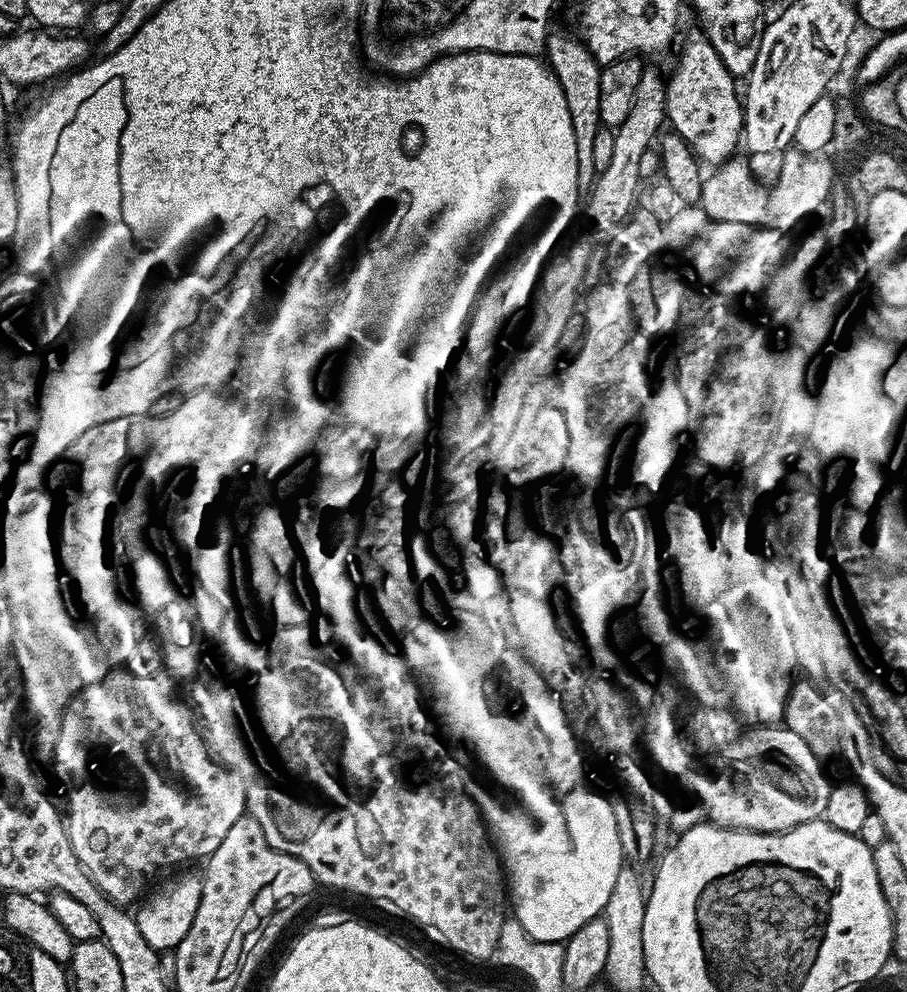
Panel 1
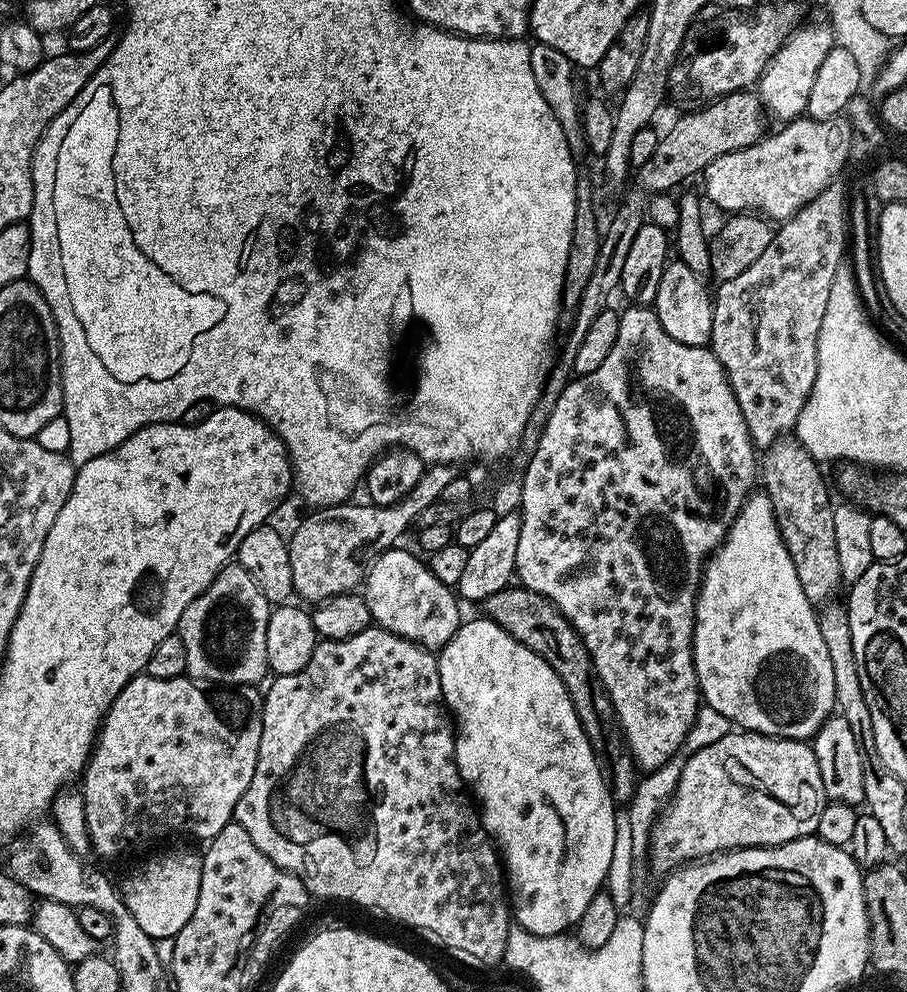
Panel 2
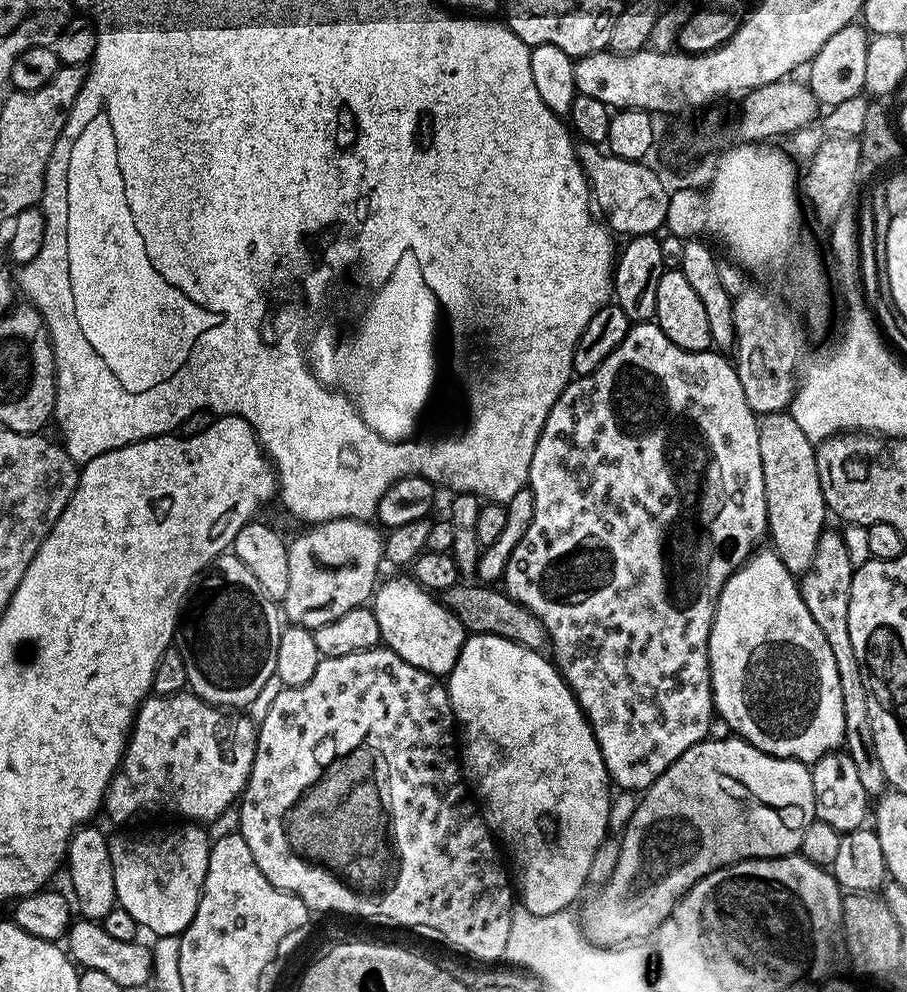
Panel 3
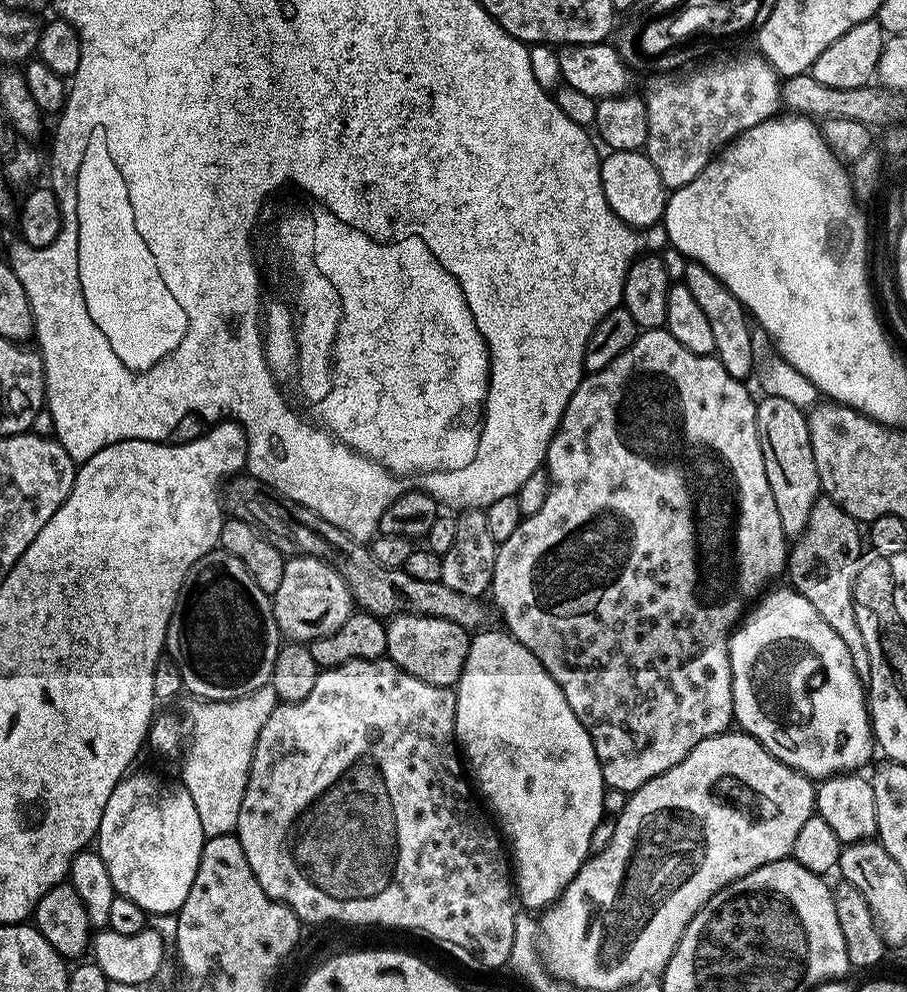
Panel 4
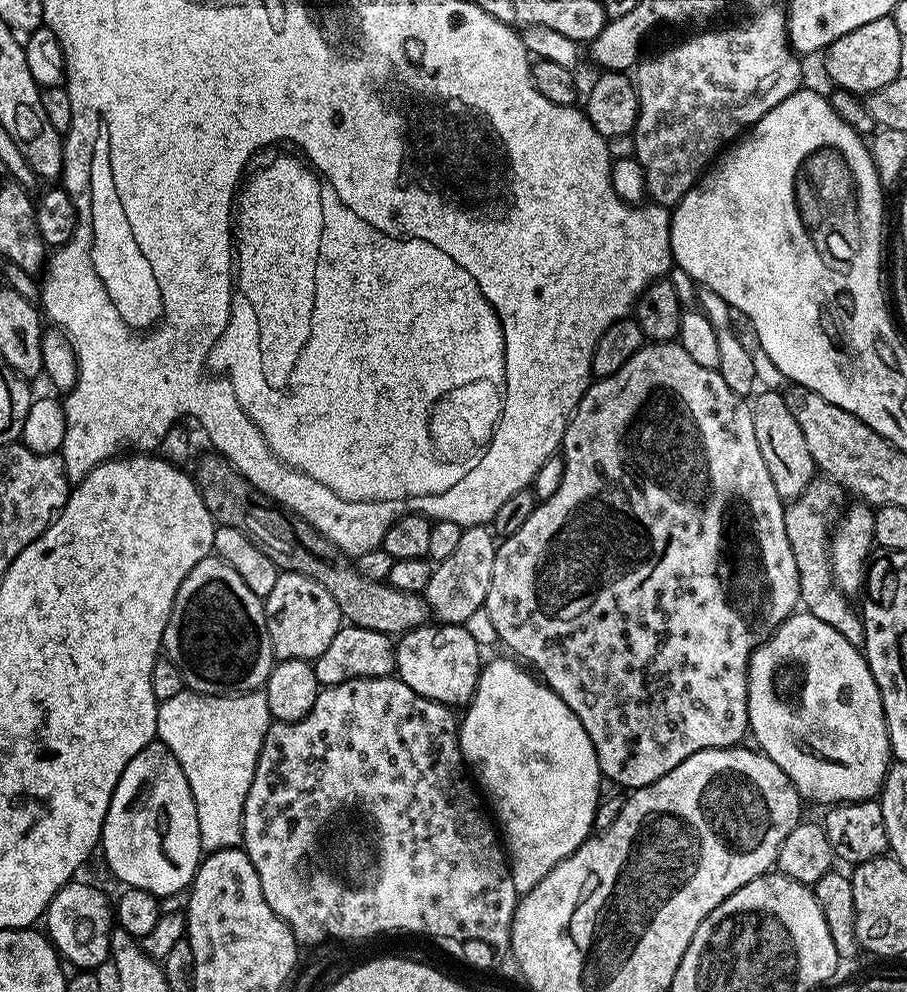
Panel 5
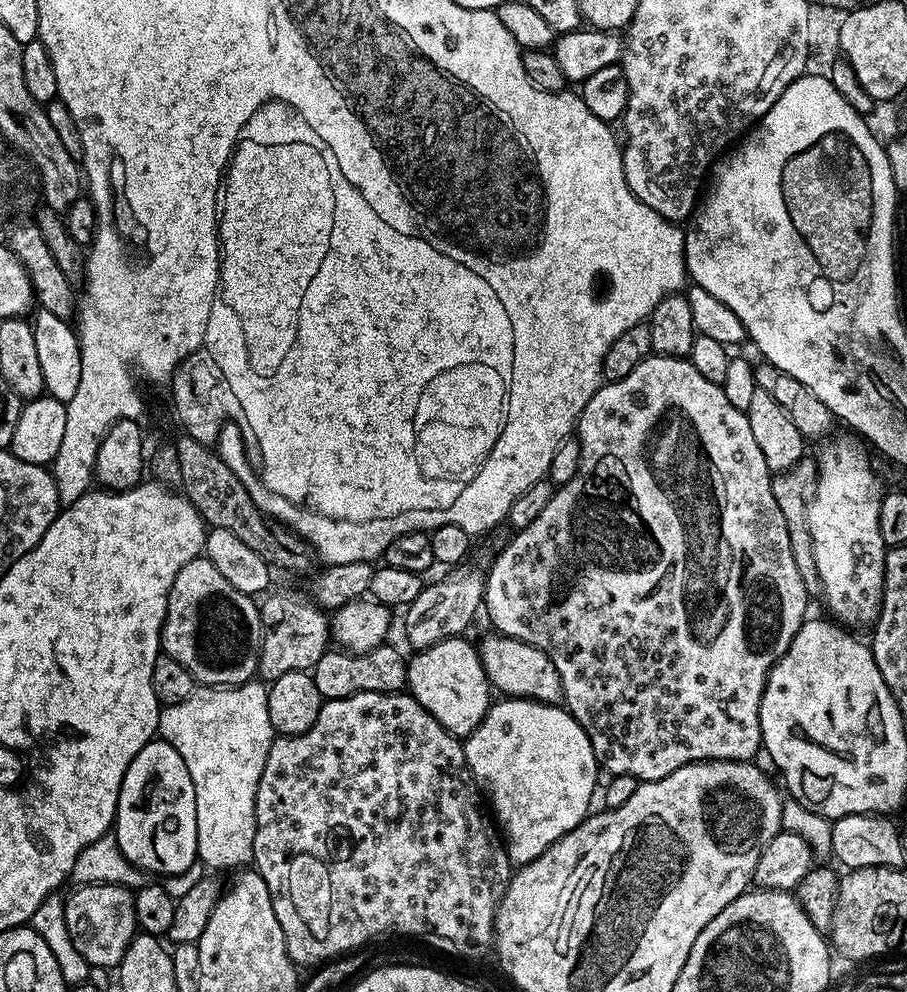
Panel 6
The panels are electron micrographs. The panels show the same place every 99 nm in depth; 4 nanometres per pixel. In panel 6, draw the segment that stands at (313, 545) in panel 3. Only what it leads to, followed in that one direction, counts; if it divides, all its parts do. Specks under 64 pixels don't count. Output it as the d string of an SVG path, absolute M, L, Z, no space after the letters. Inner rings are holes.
M272 590L263 597L263 600L259 605L260 621L264 627L259 679L271 682L282 678L282 674L307 672L312 669L318 658L322 658L322 654L330 648L330 620L324 608L319 607L307 591Z

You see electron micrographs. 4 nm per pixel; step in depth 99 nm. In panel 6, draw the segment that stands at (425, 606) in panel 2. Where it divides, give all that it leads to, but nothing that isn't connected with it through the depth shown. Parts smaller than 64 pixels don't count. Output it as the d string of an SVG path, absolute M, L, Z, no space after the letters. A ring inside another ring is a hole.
M463 635L446 637L436 645L417 651L414 658L408 660L407 691L457 738L468 737L494 703L494 689L488 683L477 645L466 639Z

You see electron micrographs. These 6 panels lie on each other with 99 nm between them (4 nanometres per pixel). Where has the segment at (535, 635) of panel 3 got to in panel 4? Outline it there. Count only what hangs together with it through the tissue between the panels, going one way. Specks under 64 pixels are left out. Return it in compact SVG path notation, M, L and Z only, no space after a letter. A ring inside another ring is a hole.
M237 474L227 481L222 492L222 503L231 519L253 524L271 544L278 546L284 557L313 556L335 566L352 592L355 607L369 612L371 616L391 618L409 612L415 616L446 618L446 622L454 622L469 630L485 627L484 619L488 612L484 609L483 599L458 593L444 585L442 580L422 582L419 578L410 578L403 567L388 569L375 560L371 547L330 526L330 522L314 514L314 510L278 494L278 490L266 486L266 482L247 474Z

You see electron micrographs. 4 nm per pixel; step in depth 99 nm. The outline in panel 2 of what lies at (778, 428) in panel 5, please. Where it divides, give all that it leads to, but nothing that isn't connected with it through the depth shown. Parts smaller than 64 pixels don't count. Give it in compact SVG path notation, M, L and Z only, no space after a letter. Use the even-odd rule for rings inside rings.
M788 434L781 436L762 456L762 490L770 498L780 537L794 562L798 582L802 582L802 594L814 606L829 603L842 588L834 538L834 501L820 468L800 441Z

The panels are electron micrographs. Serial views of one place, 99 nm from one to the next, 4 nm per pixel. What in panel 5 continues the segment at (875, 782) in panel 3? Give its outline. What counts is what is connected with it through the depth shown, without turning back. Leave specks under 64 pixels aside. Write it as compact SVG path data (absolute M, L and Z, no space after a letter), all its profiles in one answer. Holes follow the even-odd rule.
M827 478L812 479L800 497L785 503L786 538L790 538L790 550L794 550L794 566L798 566L803 611L826 622L826 626L834 626L842 638L849 640L854 647L863 649L864 621L861 613L852 609L852 604L848 601L851 600L849 593L843 592L838 586L832 569L832 529L836 527L845 504L846 493L840 485Z

